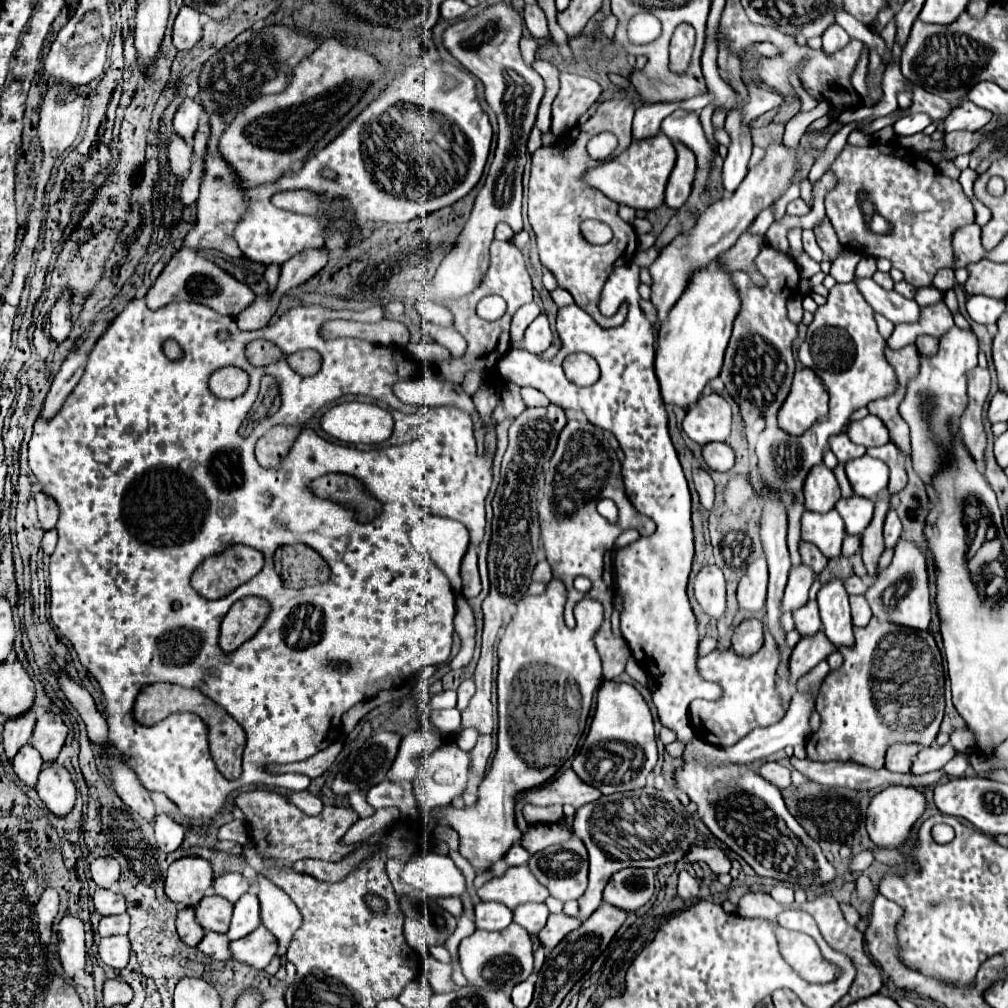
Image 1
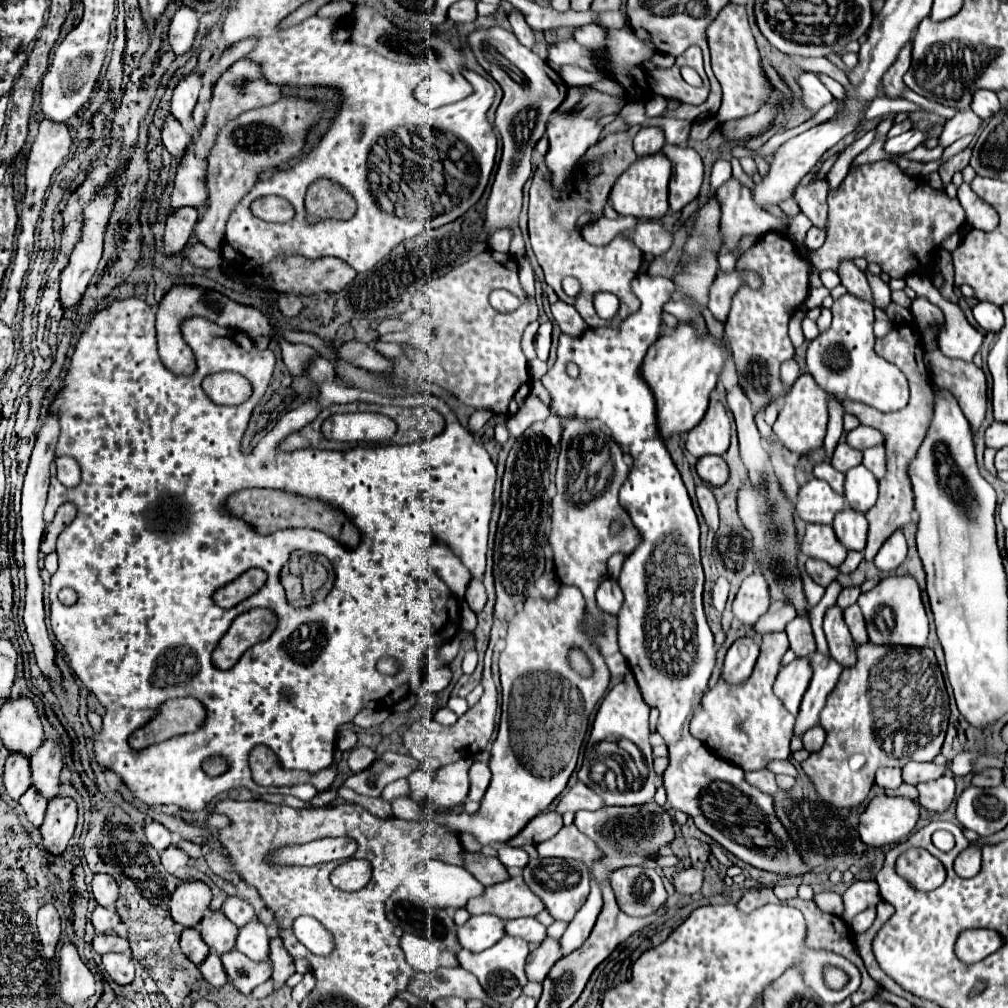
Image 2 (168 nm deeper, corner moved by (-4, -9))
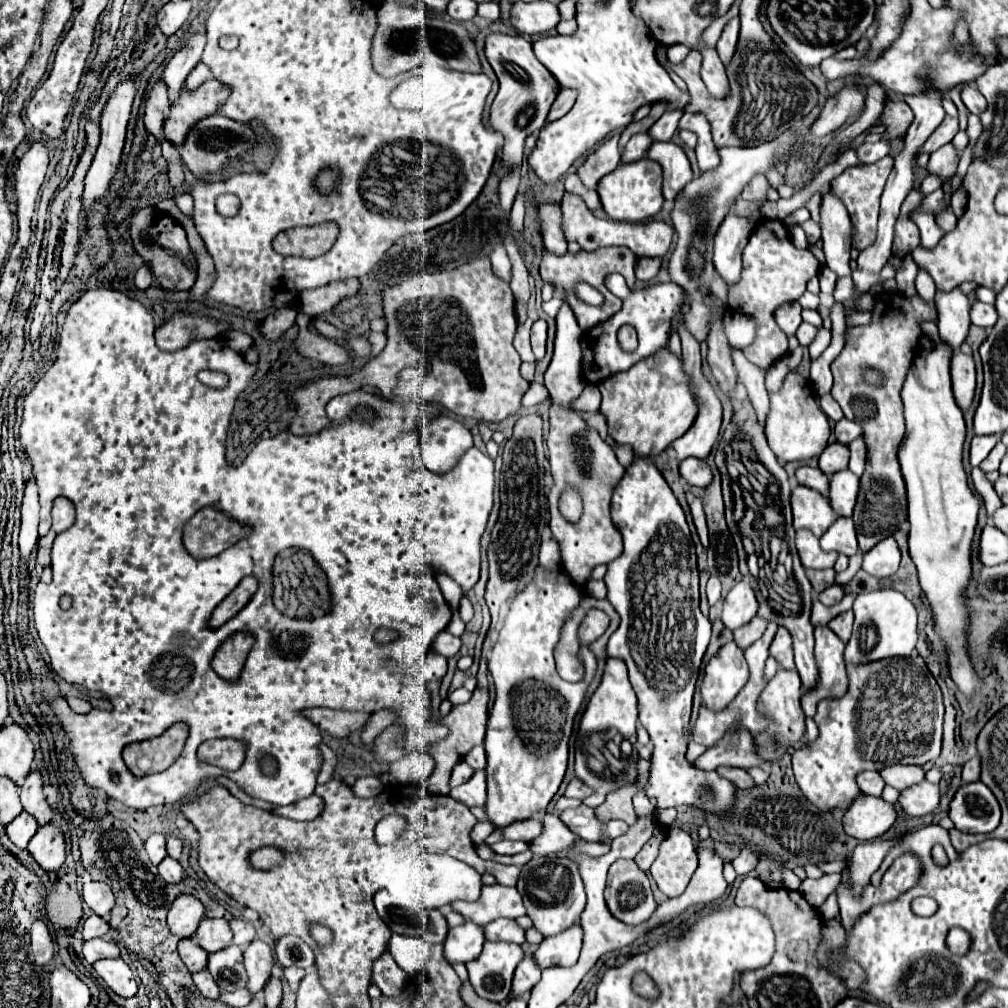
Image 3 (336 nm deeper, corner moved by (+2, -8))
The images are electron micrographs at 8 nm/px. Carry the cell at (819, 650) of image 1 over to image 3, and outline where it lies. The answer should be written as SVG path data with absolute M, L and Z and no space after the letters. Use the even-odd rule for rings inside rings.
M779 668L777 674L769 680L769 684L765 686L761 698L759 698L759 712L765 714L767 718L773 718L775 724L771 726L771 730L765 730L763 734L755 736L755 744L759 746L759 754L763 758L767 758L769 762L779 760L789 746L793 746L805 732L805 716L799 704L801 698L801 680L797 670L783 670Z

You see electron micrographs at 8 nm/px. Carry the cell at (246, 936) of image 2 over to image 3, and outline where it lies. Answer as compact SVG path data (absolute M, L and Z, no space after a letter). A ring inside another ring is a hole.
M255 940L251 942L245 950L243 950L243 958L245 958L245 968L247 968L247 974L249 974L249 984L247 988L257 994L263 990L265 982L269 980L271 976L271 968L273 968L273 954L271 954L271 948L261 942L261 940Z

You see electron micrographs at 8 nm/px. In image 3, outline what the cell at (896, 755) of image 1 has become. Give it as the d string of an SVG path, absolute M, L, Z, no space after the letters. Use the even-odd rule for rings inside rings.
M869 770L869 772L859 774L857 784L859 784L861 792L863 792L863 794L869 794L869 796L881 796L881 792L883 792L883 788L885 788L881 774L875 772L875 770Z

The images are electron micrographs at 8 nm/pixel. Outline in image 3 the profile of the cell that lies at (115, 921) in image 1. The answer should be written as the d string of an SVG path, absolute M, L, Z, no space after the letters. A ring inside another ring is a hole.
M93 938L83 944L83 958L87 964L93 964L101 958L117 958L117 956L119 956L119 946L111 940Z

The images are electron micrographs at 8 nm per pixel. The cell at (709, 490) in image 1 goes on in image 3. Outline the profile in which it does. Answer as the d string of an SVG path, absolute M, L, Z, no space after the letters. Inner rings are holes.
M687 492L687 502L689 502L691 514L693 514L693 522L695 522L697 534L699 534L699 538L701 538L703 546L707 548L707 546L709 546L709 530L707 530L707 520L705 520L705 512L703 512L701 498L697 498L693 492Z

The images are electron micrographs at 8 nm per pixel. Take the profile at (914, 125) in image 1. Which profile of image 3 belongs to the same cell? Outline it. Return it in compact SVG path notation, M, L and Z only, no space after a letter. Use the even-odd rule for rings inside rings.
M879 140L875 144L861 144L857 148L857 154L859 154L859 160L865 162L865 164L873 164L877 160L881 160L883 156L887 156L891 150L891 142L889 140Z

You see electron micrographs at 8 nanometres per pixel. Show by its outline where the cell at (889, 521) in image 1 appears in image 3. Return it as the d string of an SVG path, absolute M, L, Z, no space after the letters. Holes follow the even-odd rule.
M885 538L879 542L879 546L873 546L865 556L863 556L863 570L869 572L871 576L877 578L887 578L893 576L899 568L901 552L895 542L895 538Z

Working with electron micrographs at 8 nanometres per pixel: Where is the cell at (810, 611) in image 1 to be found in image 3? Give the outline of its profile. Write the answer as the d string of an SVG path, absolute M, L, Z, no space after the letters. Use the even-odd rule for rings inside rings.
M779 626L769 652L783 668L787 668L787 670L795 668L795 662L793 662L793 638L791 638L791 632L787 628Z

